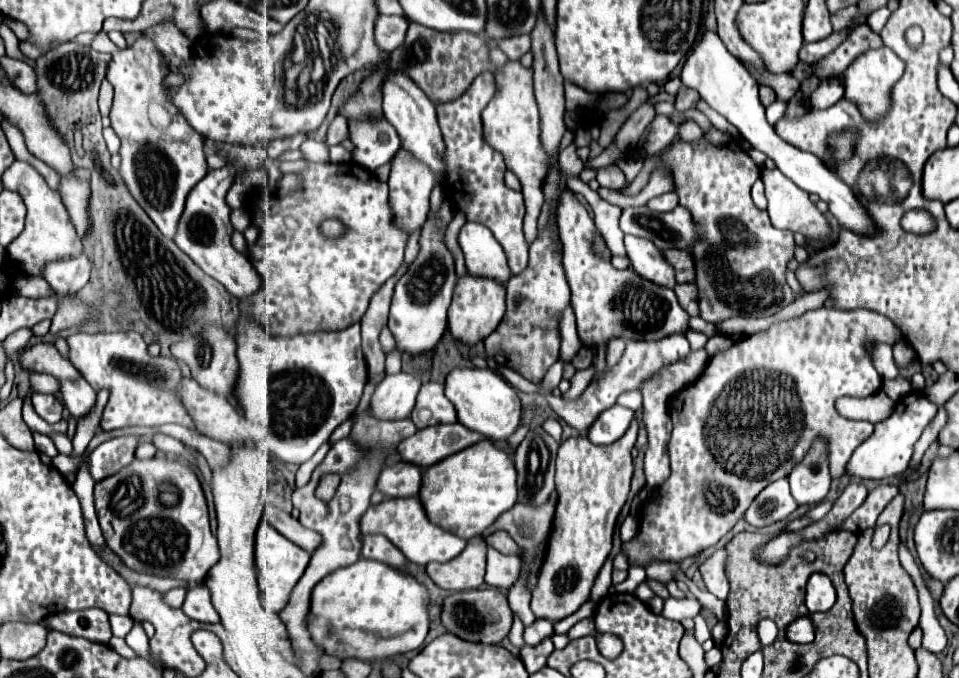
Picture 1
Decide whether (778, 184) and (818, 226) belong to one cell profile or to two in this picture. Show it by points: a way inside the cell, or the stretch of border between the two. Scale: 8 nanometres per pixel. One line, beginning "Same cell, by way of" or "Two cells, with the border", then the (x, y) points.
Same cell, by way of (819, 225)

